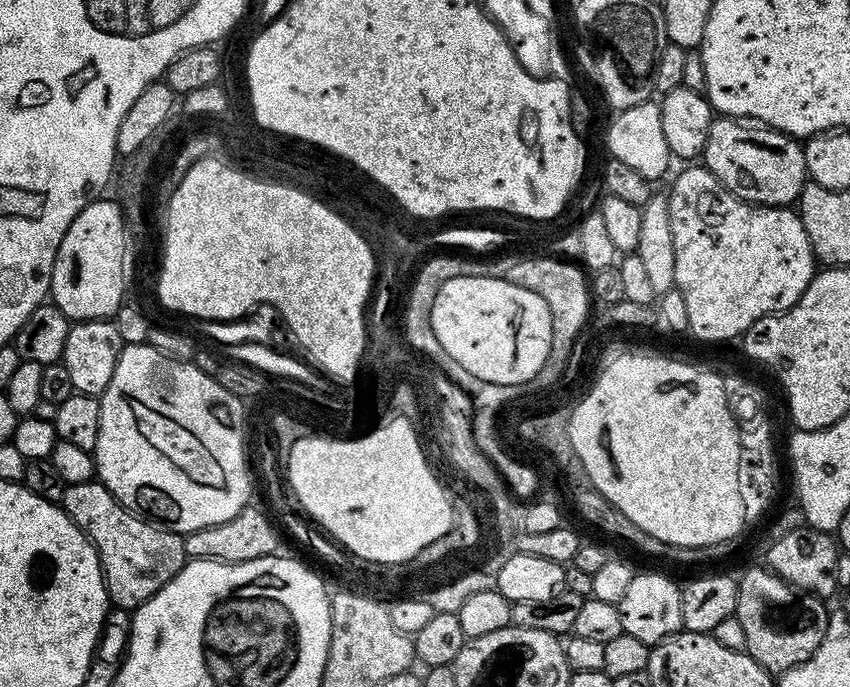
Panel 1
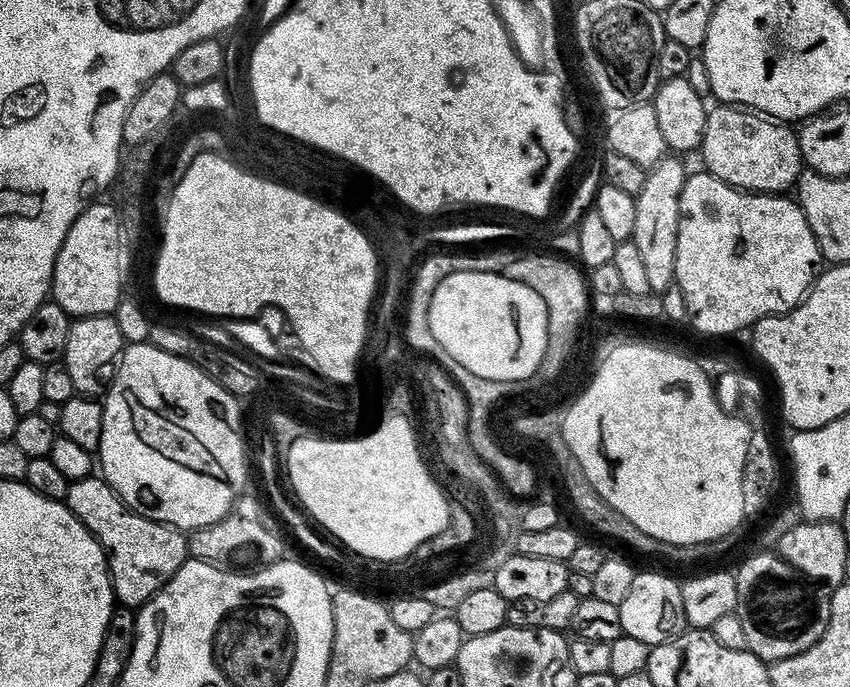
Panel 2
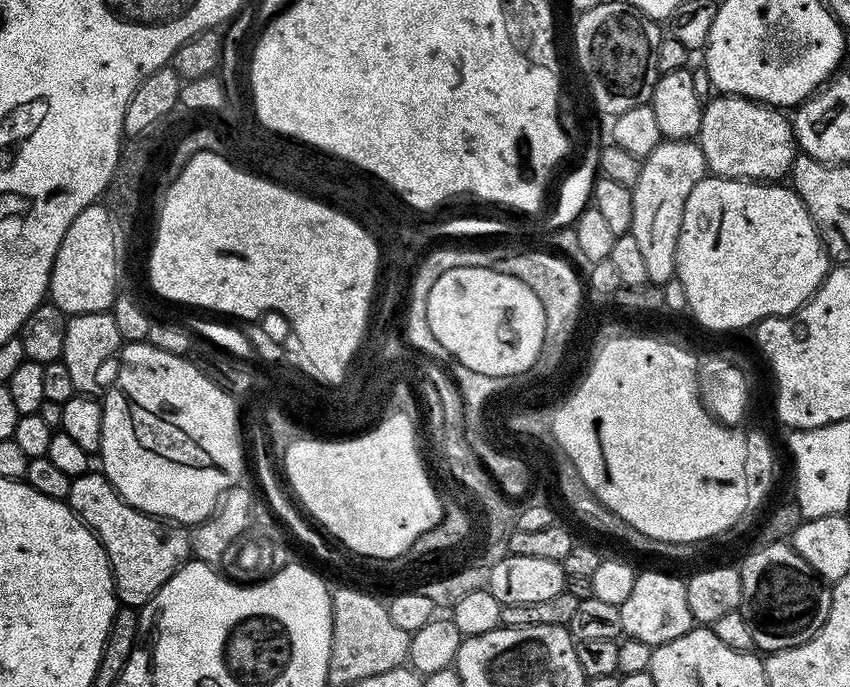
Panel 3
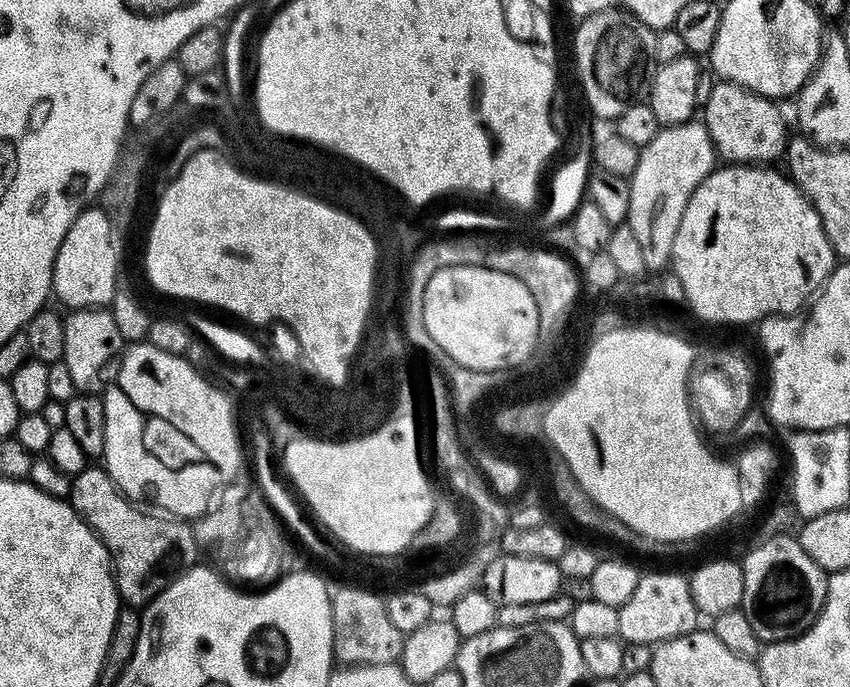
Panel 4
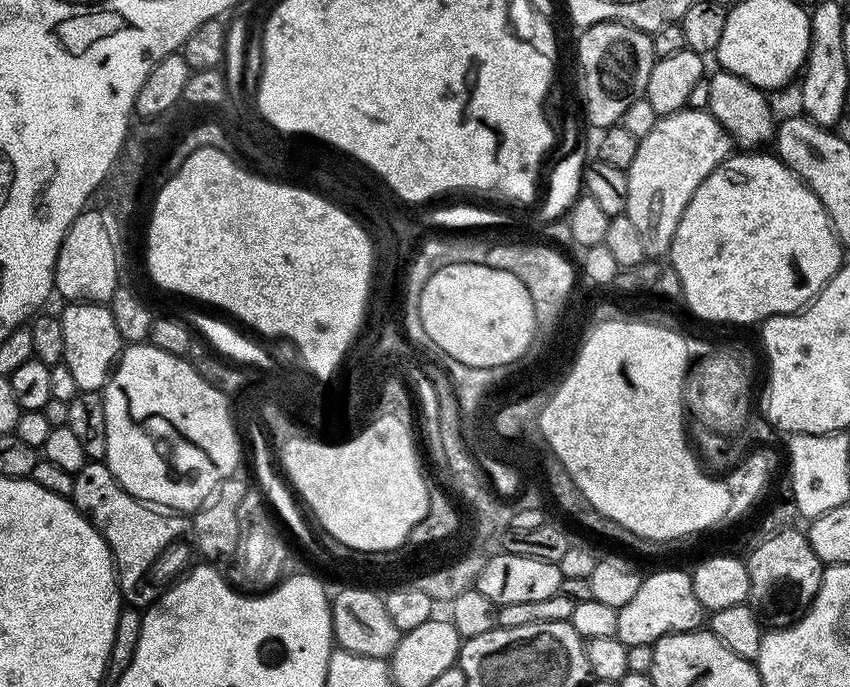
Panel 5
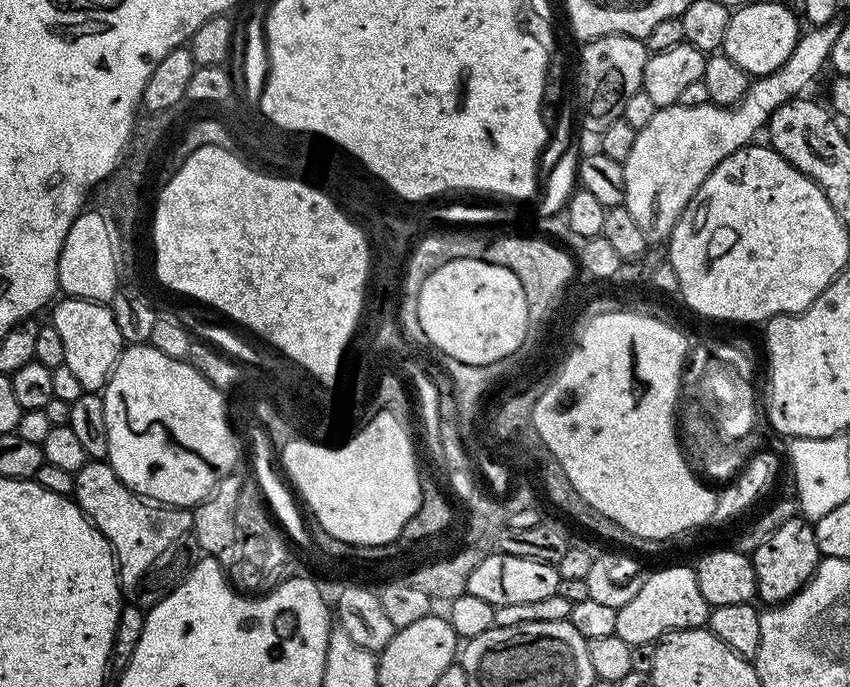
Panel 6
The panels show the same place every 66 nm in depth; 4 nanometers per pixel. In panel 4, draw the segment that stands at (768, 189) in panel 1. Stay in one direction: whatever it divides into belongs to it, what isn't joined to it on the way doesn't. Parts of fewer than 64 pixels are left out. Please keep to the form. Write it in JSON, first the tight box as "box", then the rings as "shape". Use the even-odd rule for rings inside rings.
{"box":[702,82,790,165],"shape":[[[727,82],[714,83],[710,102],[702,105],[702,123],[710,134],[716,155],[728,164],[767,165],[779,161],[788,146],[790,132],[784,129],[784,120],[780,117],[779,103],[767,96],[759,96],[748,88]]]}

